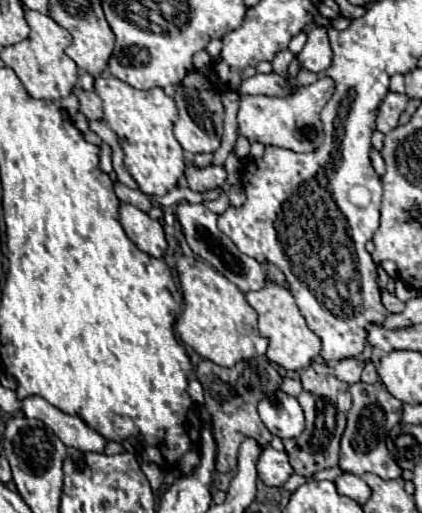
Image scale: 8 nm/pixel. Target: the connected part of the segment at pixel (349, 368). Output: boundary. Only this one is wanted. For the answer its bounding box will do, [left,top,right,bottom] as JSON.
[334,359,362,383]

